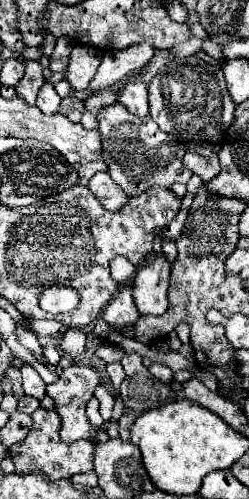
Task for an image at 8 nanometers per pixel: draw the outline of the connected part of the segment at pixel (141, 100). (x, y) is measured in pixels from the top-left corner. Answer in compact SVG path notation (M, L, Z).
M131 81L127 83L121 93L119 99L133 115L145 119L149 117L149 103L147 103L147 83L143 81Z

